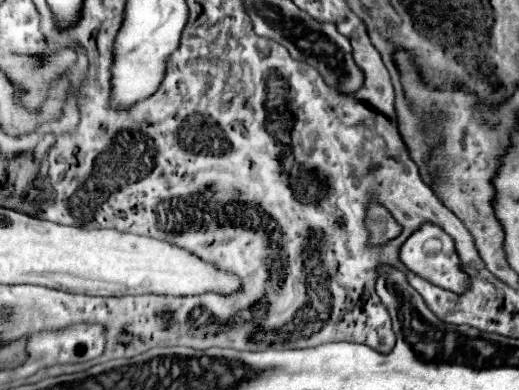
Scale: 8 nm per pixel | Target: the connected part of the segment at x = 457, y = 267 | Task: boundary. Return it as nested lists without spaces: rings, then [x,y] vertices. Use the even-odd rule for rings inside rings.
[[[424,223],[420,225],[420,229],[416,229],[400,247],[398,251],[398,257],[400,261],[406,265],[406,269],[410,269],[412,273],[416,273],[418,277],[424,277],[426,281],[432,281],[432,285],[440,285],[442,289],[448,289],[452,293],[466,293],[470,289],[470,277],[468,273],[462,271],[462,265],[460,265],[460,257],[456,253],[456,247],[454,247],[454,241],[448,233],[444,233],[440,227],[432,225],[432,223]],[[428,241],[440,241],[440,249],[430,249],[428,247]]]

